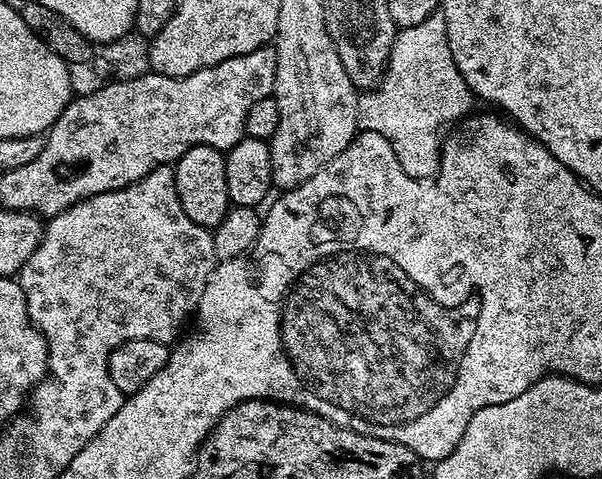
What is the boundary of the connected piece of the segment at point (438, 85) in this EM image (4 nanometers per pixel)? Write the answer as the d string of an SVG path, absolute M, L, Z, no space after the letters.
M437 10L424 22L418 22L416 26L401 28L397 31L392 42L392 49L389 50L386 63L383 65L382 75L375 81L371 90L365 91L359 97L359 127L382 134L382 138L386 138L386 142L390 142L390 146L398 158L398 166L402 166L402 170L409 178L430 180L440 168L442 147L440 123L451 112L460 112L463 108L470 107L472 103L474 103L472 91L466 86L466 82L450 54L450 42L446 38L443 11Z

